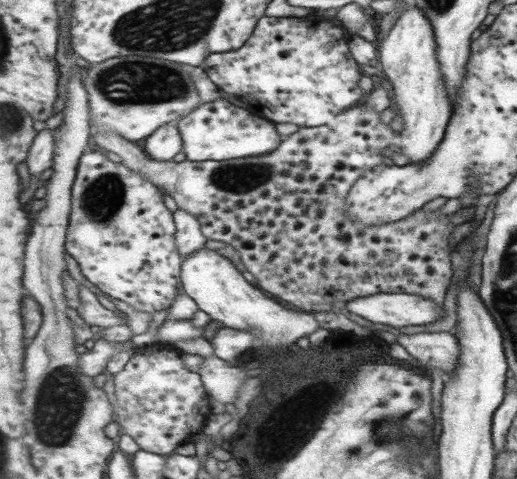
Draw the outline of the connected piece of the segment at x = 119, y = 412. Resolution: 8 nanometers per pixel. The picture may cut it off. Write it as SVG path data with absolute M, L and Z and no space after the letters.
M144 344L143 347L130 360L130 363L126 366L126 369L122 371L122 373L115 375L115 394L118 401L115 405L116 422L121 427L121 433L130 435L141 446L142 450L148 449L148 451L152 451L152 453L160 453L160 455L164 455L166 457L172 456L175 454L178 447L182 447L184 443L190 442L194 435L198 435L200 431L203 431L202 429L204 429L204 425L206 425L207 417L212 415L212 403L210 403L211 394L209 393L205 381L203 380L203 375L200 372L190 371L190 369L186 367L186 363L184 363L184 354L184 352L178 349L173 351L162 349L158 344Z

